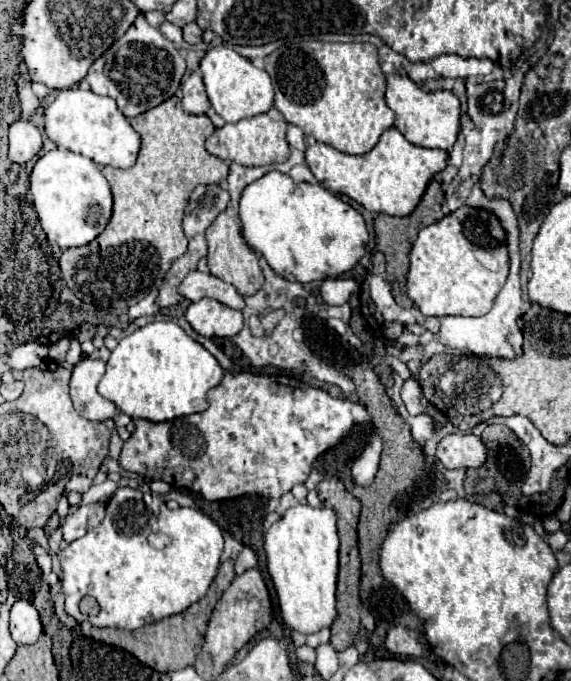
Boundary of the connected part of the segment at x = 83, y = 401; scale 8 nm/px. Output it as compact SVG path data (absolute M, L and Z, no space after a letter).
M86 356L82 358L74 370L70 380L70 396L78 414L88 420L106 420L116 416L114 402L102 398L96 390L100 378L104 376L106 364L100 358Z

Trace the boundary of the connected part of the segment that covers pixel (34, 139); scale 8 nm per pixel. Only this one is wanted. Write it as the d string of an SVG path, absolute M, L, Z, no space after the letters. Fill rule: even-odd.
M18 120L10 126L8 158L16 164L30 162L42 150L42 134L32 122Z

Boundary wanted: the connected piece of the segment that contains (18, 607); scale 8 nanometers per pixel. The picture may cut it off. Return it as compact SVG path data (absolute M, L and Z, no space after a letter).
M24 598L16 600L14 606L10 608L10 632L20 646L34 644L42 634L38 610Z

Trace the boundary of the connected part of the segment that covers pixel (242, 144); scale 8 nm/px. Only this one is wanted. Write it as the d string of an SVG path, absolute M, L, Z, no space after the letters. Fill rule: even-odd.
M274 107L264 114L258 114L254 118L240 120L236 124L224 124L222 128L216 128L216 132L206 140L206 150L226 162L238 162L244 166L264 166L264 164L276 164L286 162L290 156L290 148L286 142L286 120Z

